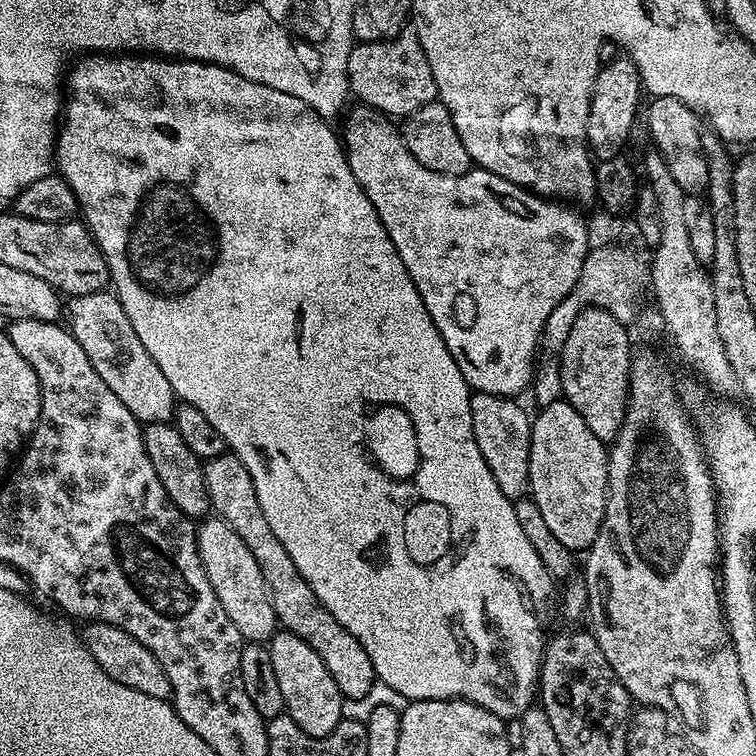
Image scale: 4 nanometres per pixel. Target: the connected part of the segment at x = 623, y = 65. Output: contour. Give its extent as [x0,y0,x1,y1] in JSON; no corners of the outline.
[588,58,642,161]

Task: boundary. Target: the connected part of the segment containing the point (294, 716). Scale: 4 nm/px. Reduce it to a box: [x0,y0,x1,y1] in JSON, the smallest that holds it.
[267,630,345,736]

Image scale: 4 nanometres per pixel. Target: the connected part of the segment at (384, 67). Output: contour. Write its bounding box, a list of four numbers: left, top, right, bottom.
[348,30,437,118]

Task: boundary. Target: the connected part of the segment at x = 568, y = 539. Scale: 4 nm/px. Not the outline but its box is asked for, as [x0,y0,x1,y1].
[530,400,609,554]

